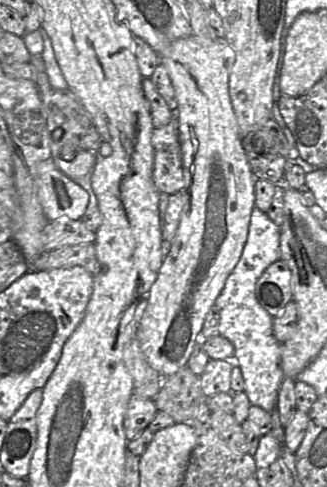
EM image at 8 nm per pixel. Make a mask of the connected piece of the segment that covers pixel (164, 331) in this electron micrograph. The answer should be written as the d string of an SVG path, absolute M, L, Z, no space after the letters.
M192 34L172 41L164 52L158 54L177 98L173 114L178 120L182 154L184 187L179 193L183 196L183 209L175 237L147 296L136 339L148 364L166 379L187 365L201 339L204 319L240 259L247 239L250 214L255 207L254 183L259 179L255 179L250 170L229 96L229 73L235 56L226 41Z

